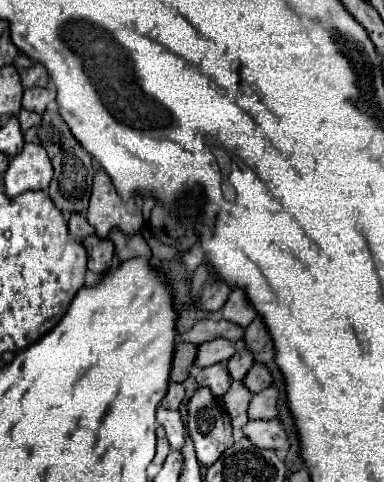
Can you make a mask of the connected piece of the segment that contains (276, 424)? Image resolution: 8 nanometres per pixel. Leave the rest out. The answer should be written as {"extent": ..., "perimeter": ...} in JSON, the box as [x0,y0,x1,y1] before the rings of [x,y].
{"extent":[242,420,288,450],"perimeter":[[[250,420],[242,432],[260,448],[272,450],[288,450],[288,434],[280,420]]]}

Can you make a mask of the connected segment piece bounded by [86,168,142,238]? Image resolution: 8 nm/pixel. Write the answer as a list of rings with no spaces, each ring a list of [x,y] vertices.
[[[98,168],[94,174],[86,216],[100,238],[106,238],[112,226],[118,226],[122,232],[132,234],[142,226],[142,196],[132,196],[130,200],[124,200],[116,192],[106,172]]]

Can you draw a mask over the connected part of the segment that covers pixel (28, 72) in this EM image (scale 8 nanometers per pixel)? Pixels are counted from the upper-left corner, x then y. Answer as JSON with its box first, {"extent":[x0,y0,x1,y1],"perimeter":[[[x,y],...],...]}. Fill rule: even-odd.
{"extent":[20,64,48,88],"perimeter":[[[34,64],[32,68],[26,68],[26,70],[20,70],[20,76],[22,76],[22,84],[28,88],[28,86],[46,86],[48,84],[48,72],[42,64]]]}

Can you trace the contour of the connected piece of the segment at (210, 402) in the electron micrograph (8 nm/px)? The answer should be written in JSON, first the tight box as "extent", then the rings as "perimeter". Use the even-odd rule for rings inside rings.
{"extent":[188,388,234,466],"perimeter":[[[196,388],[188,400],[188,434],[196,448],[196,458],[200,464],[210,466],[218,456],[234,444],[234,430],[230,424],[230,416],[224,416],[220,402],[212,396],[210,388]]]}

